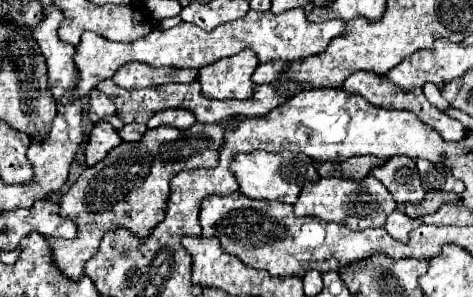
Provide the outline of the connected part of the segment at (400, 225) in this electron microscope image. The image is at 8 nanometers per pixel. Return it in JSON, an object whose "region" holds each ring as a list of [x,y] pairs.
{"region":[[[394,211],[390,215],[390,235],[396,237],[398,241],[406,241],[408,239],[408,233],[412,229],[416,229],[416,225],[422,225],[422,221],[420,219],[408,219],[400,211]]]}

